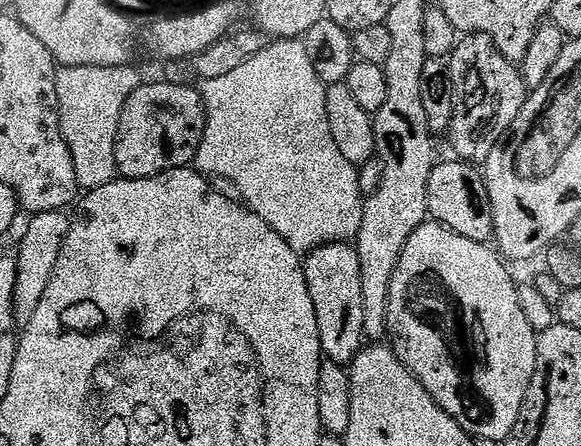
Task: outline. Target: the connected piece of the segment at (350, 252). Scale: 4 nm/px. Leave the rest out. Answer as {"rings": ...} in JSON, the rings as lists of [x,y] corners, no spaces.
{"rings":[[[341,242],[339,244],[325,244],[322,248],[316,248],[313,252],[307,253],[303,257],[304,273],[306,274],[306,286],[310,290],[310,302],[314,302],[314,314],[318,318],[318,334],[320,335],[320,351],[331,363],[351,365],[352,360],[360,352],[360,349],[365,347],[366,337],[364,327],[362,326],[362,262],[358,262],[358,254],[355,247],[351,243]]]}

